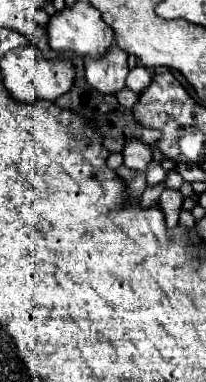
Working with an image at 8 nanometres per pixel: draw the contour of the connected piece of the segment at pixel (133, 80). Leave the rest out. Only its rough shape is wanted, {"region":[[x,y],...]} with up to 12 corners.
{"region":[[144,67],[130,69],[126,87],[140,93],[150,85]]}

